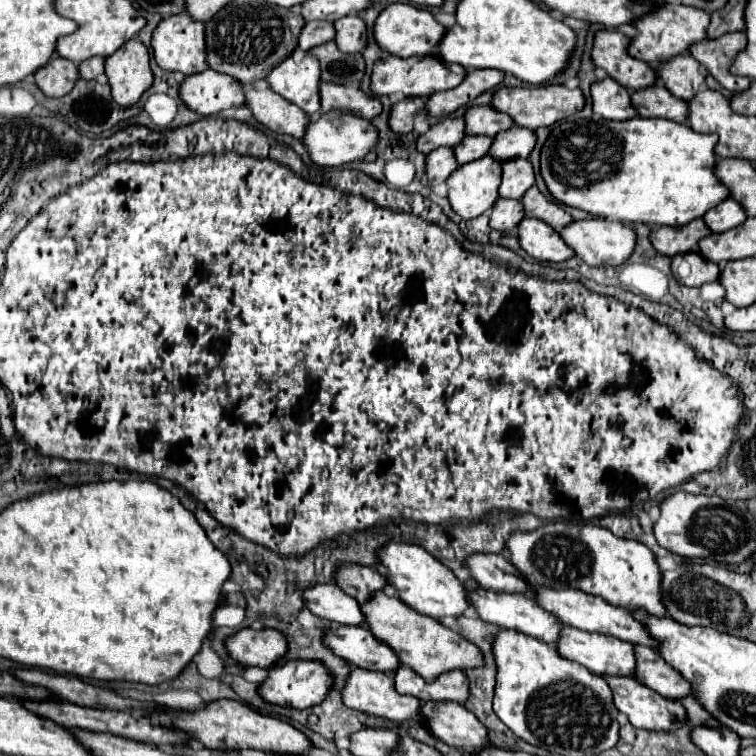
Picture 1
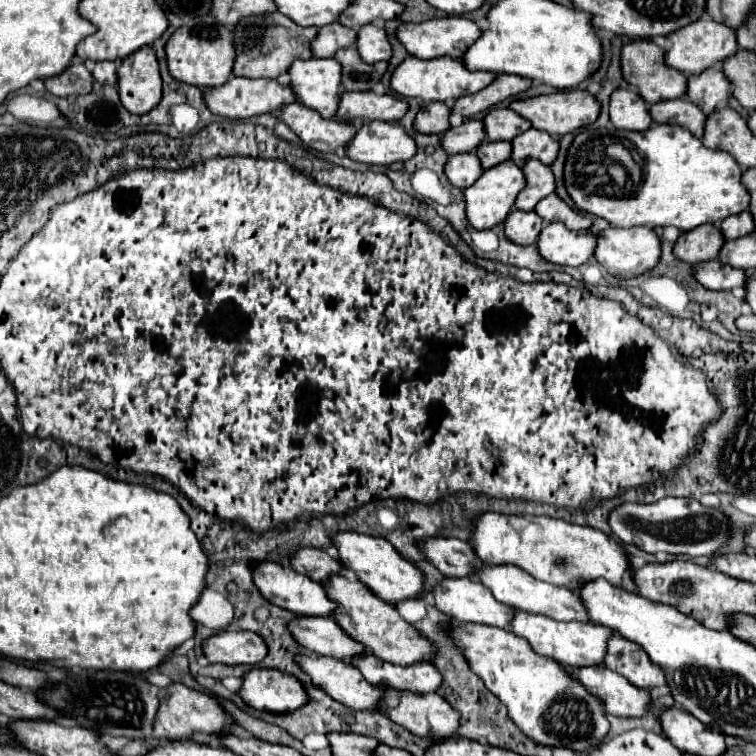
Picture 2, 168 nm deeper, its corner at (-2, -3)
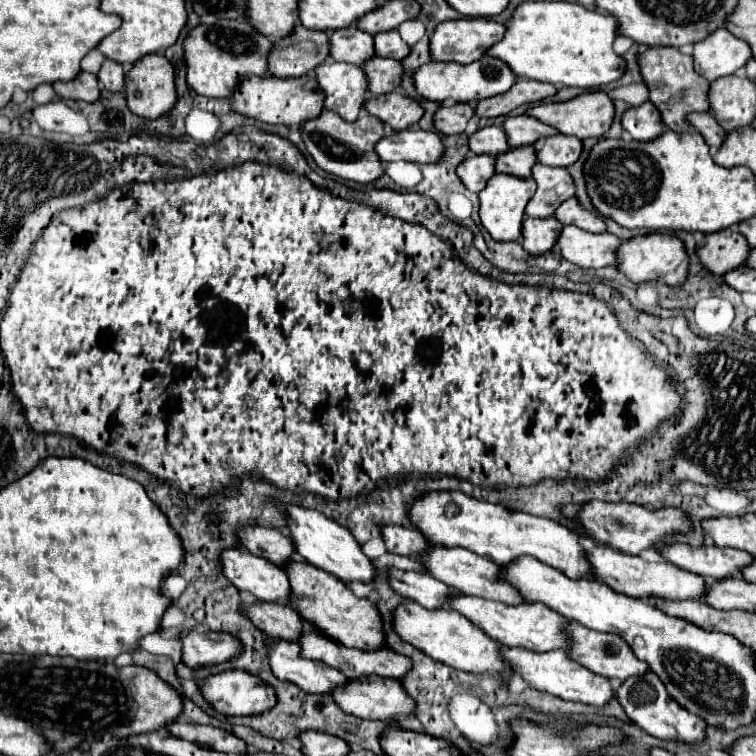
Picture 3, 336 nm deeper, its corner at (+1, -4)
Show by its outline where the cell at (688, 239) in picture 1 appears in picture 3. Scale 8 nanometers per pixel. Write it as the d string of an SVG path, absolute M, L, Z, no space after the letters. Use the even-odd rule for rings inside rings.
M729 227L725 231L705 235L705 239L699 241L697 255L711 273L725 275L727 271L743 267L747 263L749 251L751 247L747 239L739 231Z

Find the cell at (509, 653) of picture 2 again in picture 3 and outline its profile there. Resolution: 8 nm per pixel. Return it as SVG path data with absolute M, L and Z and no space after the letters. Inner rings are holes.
M413 601L401 603L391 617L393 631L405 641L429 655L435 661L441 661L453 669L461 669L467 673L493 673L501 675L509 671L509 665L499 655L499 643L487 637L481 629L473 627L463 615L453 609L425 609Z

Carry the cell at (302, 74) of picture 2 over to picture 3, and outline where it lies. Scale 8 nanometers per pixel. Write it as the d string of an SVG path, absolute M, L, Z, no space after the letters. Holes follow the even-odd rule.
M323 63L315 69L317 83L325 93L325 107L355 121L367 101L367 75L363 67L351 63Z

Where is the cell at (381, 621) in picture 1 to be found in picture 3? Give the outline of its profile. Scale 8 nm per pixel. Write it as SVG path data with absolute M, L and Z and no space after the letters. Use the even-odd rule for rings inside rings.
M289 559L289 563L285 563L285 573L291 585L289 605L297 607L297 613L303 621L321 629L327 637L343 643L345 647L363 651L385 647L381 617L377 613L377 607L369 599L355 597L337 577L313 567L311 563L305 563L303 559Z

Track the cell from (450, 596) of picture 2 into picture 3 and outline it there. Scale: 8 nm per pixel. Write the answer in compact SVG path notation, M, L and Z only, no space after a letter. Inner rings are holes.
M389 569L387 581L391 589L399 593L403 599L415 601L425 609L439 609L445 605L445 597L455 595L453 589L449 589L445 583L433 579L427 573Z

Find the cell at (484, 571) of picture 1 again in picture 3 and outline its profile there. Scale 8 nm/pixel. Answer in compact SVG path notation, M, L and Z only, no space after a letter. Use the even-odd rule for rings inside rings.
M381 525L379 531L389 553L397 553L405 557L419 557L425 551L425 547L429 547L429 541L419 531L409 529L409 527Z

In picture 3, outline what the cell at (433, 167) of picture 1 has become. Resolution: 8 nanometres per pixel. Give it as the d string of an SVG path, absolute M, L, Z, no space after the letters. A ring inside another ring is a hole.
M475 155L475 157L465 159L457 167L457 175L461 177L461 181L465 183L469 191L479 193L489 181L489 177L495 175L493 163L495 163L495 155Z

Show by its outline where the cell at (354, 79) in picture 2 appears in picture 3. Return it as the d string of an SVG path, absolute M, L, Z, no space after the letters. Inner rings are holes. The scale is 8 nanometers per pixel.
M373 57L363 65L363 69L369 77L369 93L373 93L375 97L391 93L401 85L403 65L395 59Z

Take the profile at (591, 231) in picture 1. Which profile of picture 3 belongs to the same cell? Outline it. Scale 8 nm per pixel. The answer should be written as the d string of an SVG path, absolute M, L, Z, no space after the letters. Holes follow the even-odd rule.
M651 233L645 237L627 239L619 251L619 267L633 283L657 281L671 287L681 287L689 273L689 255L679 237L669 233Z

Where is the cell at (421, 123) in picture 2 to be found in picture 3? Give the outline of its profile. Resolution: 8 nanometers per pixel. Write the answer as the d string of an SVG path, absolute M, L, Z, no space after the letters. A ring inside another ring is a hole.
M449 103L443 105L437 113L435 113L435 127L439 133L445 135L455 135L455 133L463 133L469 119L475 115L473 105L469 103Z

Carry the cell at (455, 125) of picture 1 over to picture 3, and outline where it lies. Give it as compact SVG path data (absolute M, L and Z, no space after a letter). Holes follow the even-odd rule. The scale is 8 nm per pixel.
M497 125L479 129L473 135L469 135L469 147L475 155L481 155L481 153L501 155L501 153L511 149L507 143L507 135L505 135L503 127L497 127Z

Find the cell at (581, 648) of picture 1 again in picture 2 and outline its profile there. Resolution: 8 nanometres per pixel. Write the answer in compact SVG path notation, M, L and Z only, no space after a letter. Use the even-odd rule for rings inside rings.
M518 610L512 620L514 634L526 638L530 646L542 654L558 660L562 666L570 666L572 670L578 670L580 666L602 666L604 654L608 650L608 638L616 632L608 630L608 626L596 626L590 622L558 622L540 614L528 614Z

